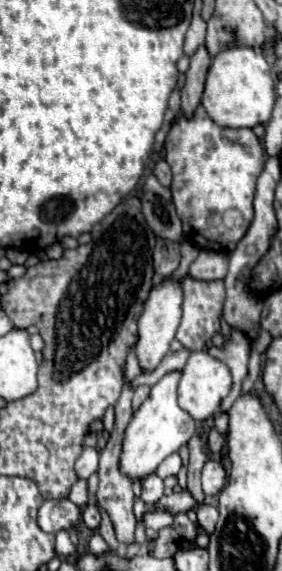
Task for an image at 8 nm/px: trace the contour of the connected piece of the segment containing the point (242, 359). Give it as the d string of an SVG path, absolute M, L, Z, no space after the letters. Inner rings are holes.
M230 329L230 337L224 341L222 347L208 347L208 353L222 363L230 367L232 373L232 389L228 397L222 399L218 413L224 413L232 407L236 397L242 393L242 381L248 375L248 361L250 361L250 351L252 351L252 339L240 331L240 329Z

